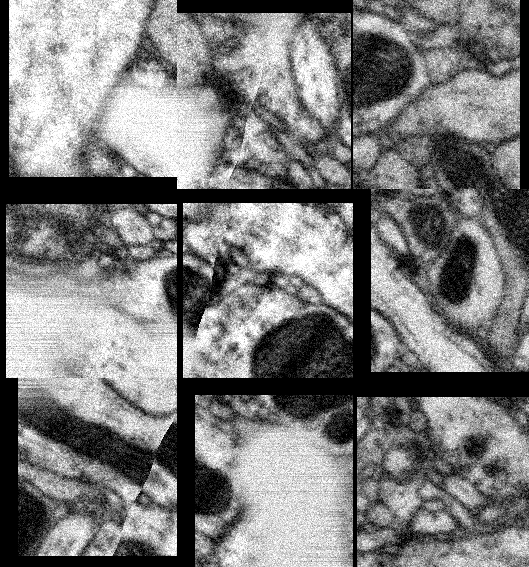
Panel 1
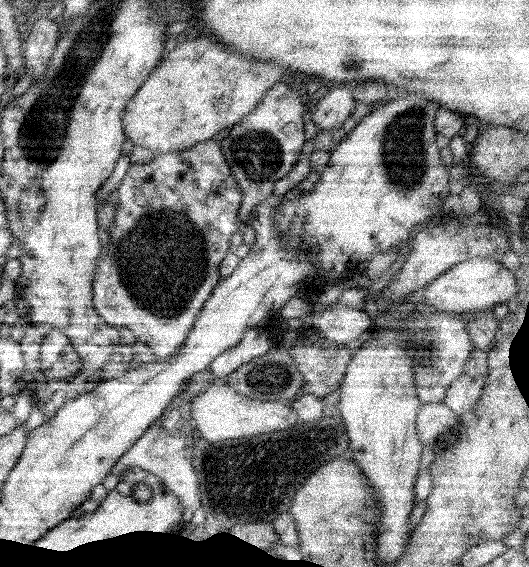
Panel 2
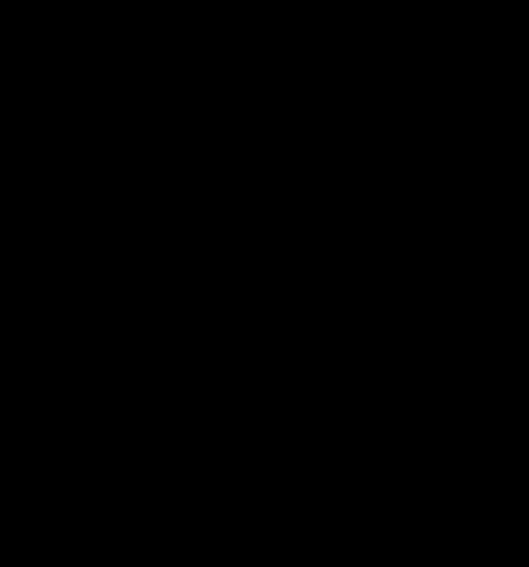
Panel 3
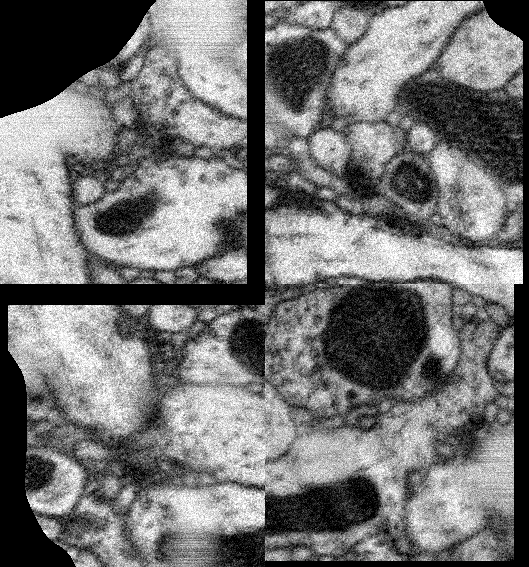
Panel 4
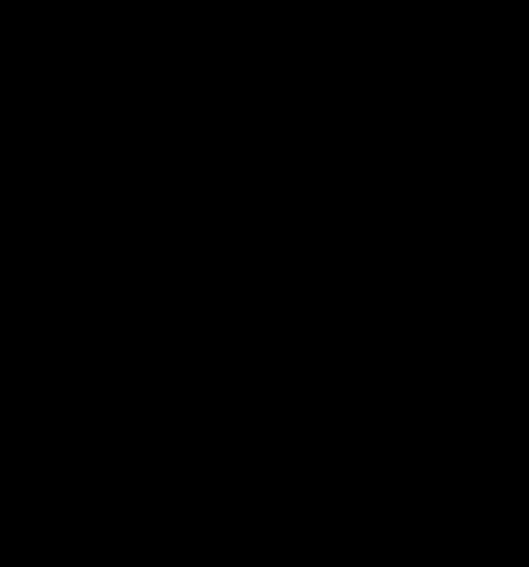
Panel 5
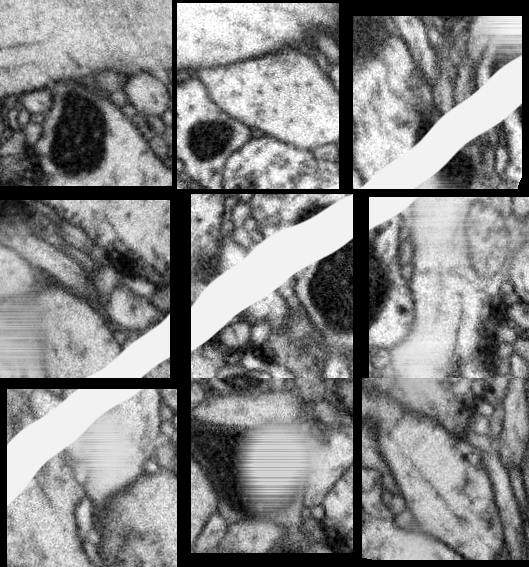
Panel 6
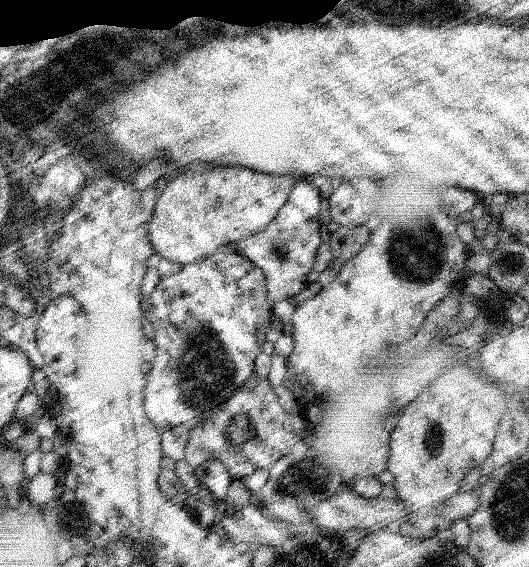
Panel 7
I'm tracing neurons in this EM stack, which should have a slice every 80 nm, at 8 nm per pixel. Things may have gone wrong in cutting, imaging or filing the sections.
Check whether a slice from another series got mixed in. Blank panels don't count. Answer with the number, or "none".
none

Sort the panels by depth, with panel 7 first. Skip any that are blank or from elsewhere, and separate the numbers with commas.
7, 6, 2, 4, 1

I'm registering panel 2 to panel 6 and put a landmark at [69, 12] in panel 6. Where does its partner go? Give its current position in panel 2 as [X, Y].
[420, 31]

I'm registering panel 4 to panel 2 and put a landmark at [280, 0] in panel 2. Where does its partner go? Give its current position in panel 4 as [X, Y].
[116, 421]

